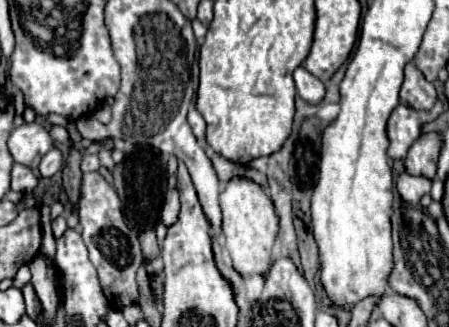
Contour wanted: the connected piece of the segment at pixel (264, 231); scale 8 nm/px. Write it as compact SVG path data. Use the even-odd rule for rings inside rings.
M234 175L220 191L222 233L226 235L226 249L232 257L234 269L242 275L266 273L270 267L272 247L280 229L280 217L270 195L252 179Z

